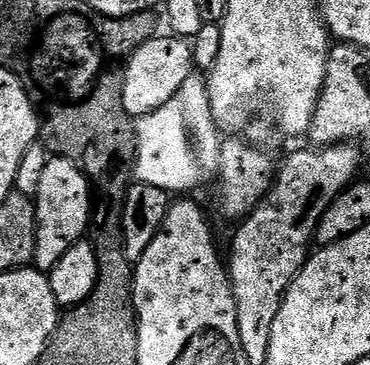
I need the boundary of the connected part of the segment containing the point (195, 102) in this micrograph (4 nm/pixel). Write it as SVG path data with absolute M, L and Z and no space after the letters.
M193 75L178 87L174 99L158 111L144 117L135 118L136 122L136 163L134 177L141 185L162 187L170 195L188 195L200 181L200 161L196 158L196 149L192 146L193 129L196 133L208 137L214 130L208 82L203 76Z

